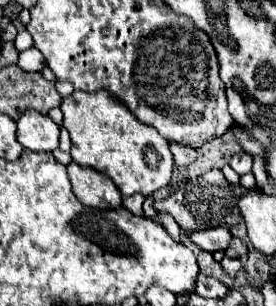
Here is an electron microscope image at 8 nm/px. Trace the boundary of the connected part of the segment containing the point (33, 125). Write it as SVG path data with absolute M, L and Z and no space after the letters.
M27 110L17 122L17 138L27 150L51 152L59 146L59 126L49 116Z

